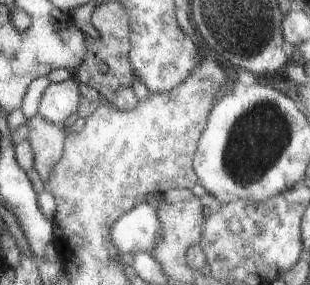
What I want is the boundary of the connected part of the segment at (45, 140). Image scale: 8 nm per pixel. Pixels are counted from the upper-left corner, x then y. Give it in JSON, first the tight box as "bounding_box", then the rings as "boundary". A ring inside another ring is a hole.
{"bounding_box":[24,114,65,183],"boundary":[[[38,114],[26,118],[24,126],[28,128],[26,140],[33,152],[33,168],[44,183],[48,180],[54,164],[60,160],[65,130],[62,126],[46,122]]]}

